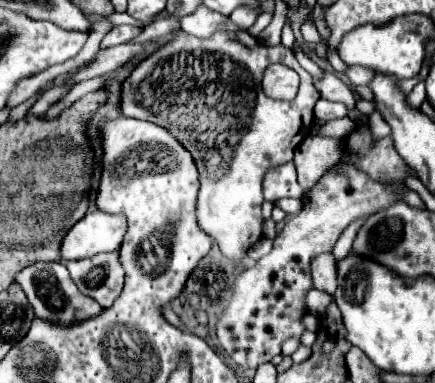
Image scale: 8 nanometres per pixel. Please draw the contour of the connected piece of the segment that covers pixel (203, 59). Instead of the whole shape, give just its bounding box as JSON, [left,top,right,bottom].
[118,30,320,262]

